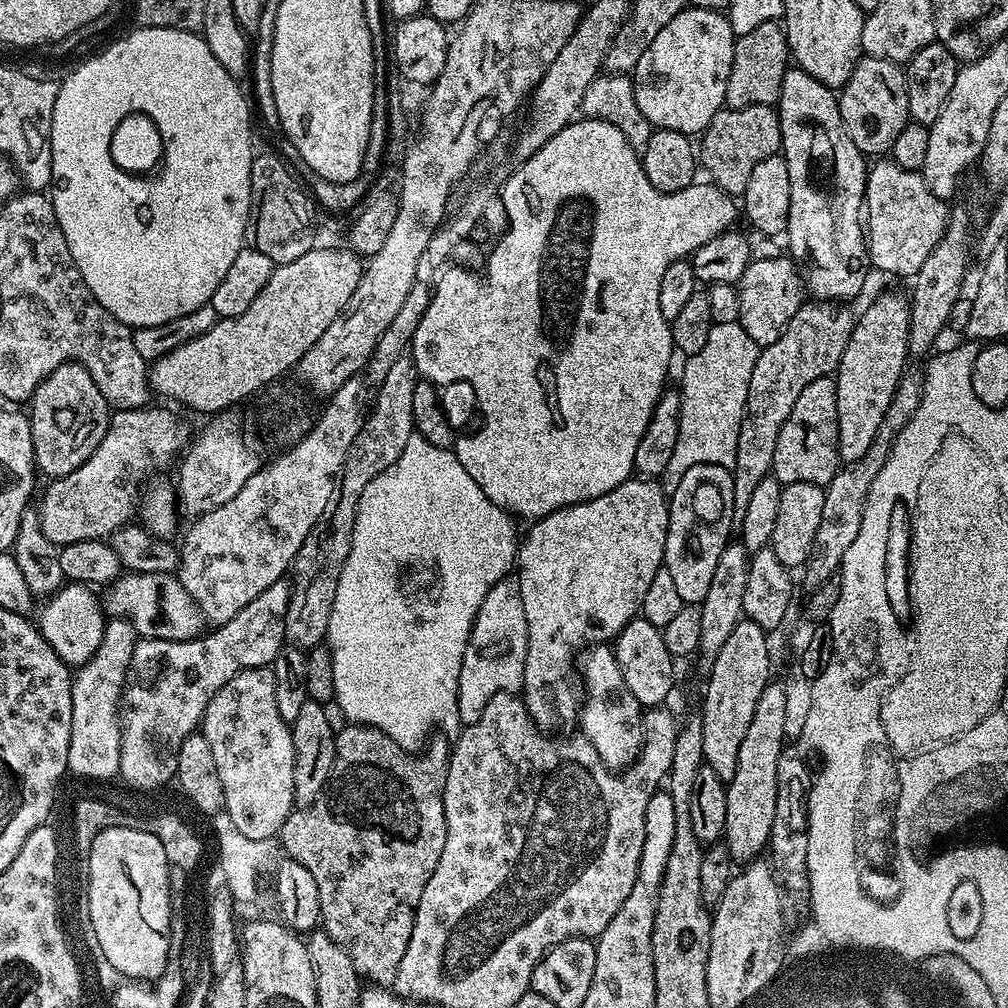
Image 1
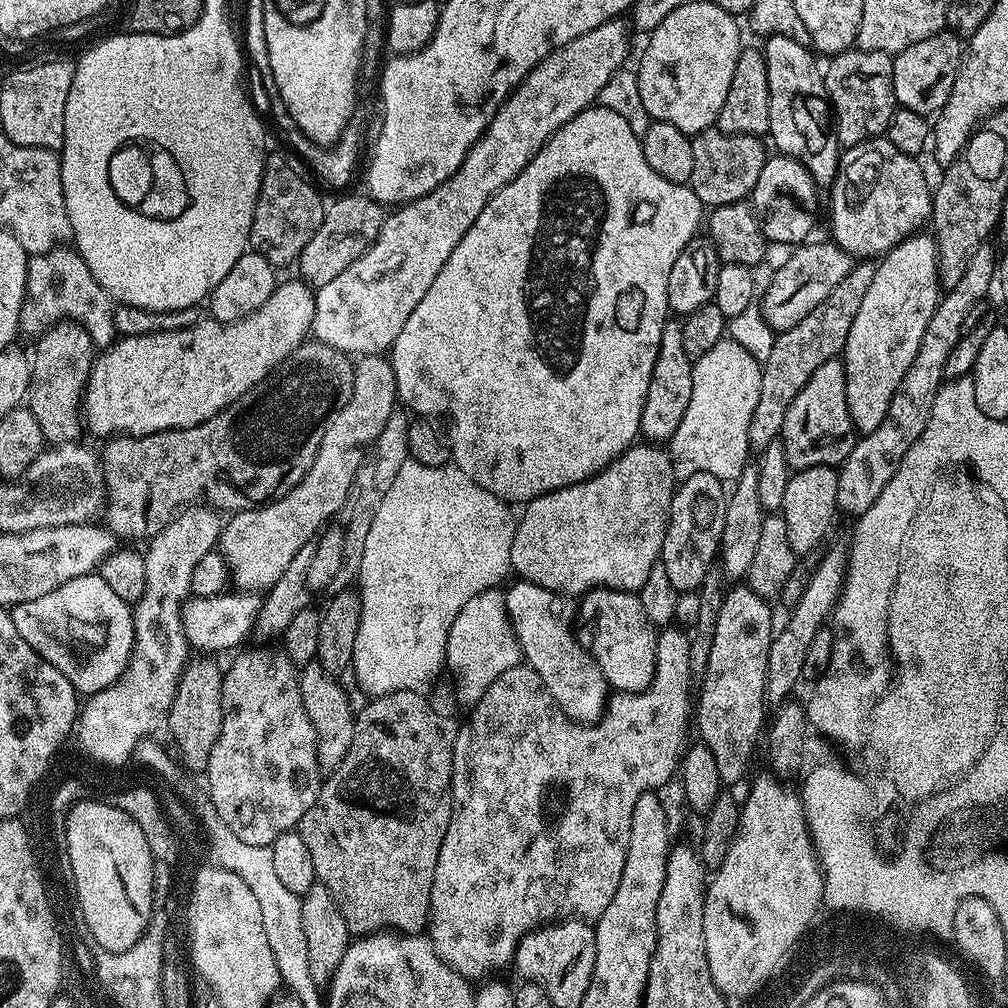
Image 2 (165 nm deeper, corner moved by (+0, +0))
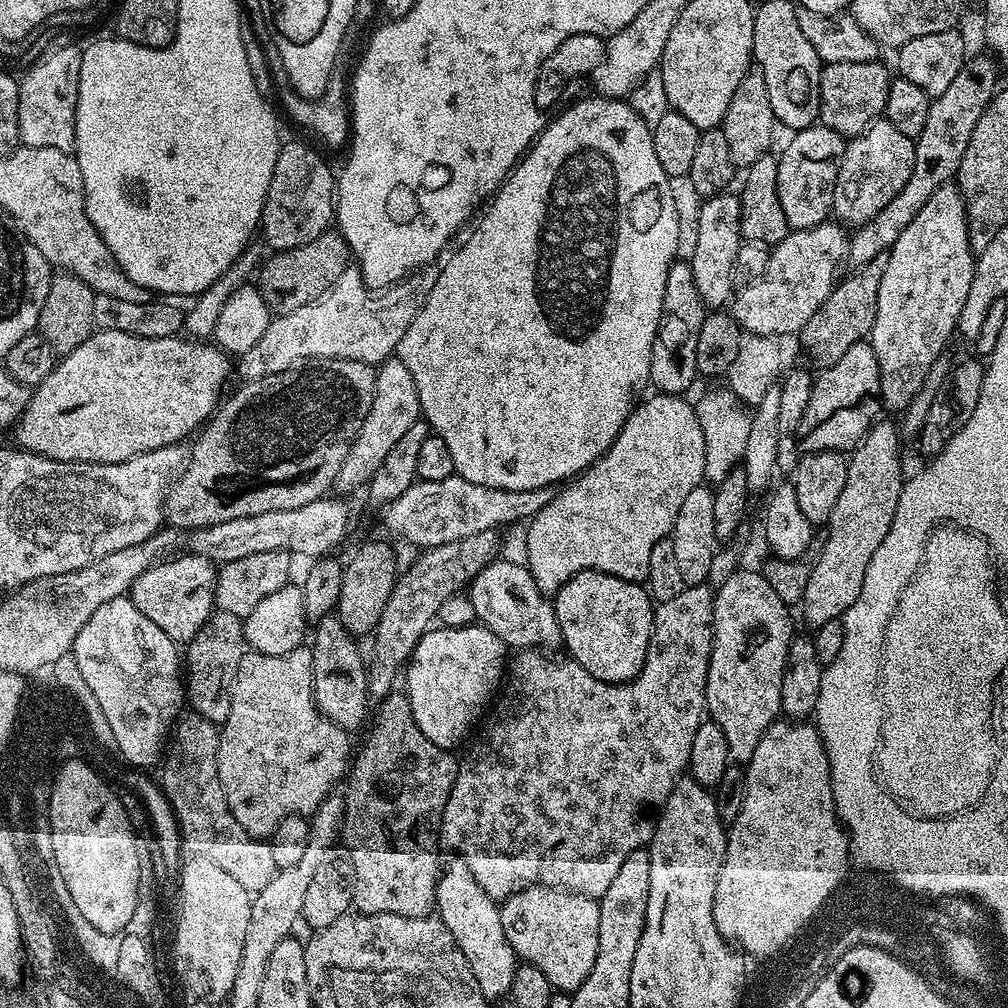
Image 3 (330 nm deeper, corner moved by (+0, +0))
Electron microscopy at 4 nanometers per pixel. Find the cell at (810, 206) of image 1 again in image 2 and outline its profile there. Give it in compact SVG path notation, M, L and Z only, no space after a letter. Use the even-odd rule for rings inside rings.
M769 36L763 41L762 51L767 60L770 82L767 135L772 136L781 153L804 163L817 186L830 186L836 181L836 172L840 168L842 145L836 139L832 104L828 101L824 73L821 65L816 65L813 49L807 44L794 42L794 38Z

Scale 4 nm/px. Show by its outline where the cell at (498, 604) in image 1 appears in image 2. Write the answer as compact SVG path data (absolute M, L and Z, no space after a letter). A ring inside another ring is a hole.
M495 587L474 595L447 634L445 663L456 676L456 698L466 708L475 707L499 674L519 667L523 661L523 652L506 610L504 593L503 589Z

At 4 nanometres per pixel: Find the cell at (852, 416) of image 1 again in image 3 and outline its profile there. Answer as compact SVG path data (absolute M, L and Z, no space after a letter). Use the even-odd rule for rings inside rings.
M955 183L943 184L918 210L914 222L902 230L898 242L888 249L886 270L882 273L882 286L878 286L878 306L874 314L874 326L870 343L874 358L878 358L880 375L880 403L896 414L903 413L912 399L920 393L925 378L930 374L936 360L945 354L948 339L956 332L958 314L966 306L966 293L970 291L970 278L974 278L976 261L968 237L968 219L964 199Z

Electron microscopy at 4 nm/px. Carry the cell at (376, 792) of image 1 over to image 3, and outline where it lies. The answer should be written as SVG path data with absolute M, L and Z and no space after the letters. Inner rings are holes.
M393 690L379 701L377 710L374 712L374 719L371 721L372 733L368 736L368 741L360 748L360 753L355 753L354 759L350 764L350 771L346 776L346 785L348 792L343 793L344 798L344 822L342 825L342 844L348 847L347 855L352 861L352 902L355 911L370 914L398 914L406 918L422 918L423 916L432 916L436 906L436 882L442 875L442 860L436 853L438 841L440 838L440 826L442 824L442 814L446 802L450 798L450 790L456 781L456 769L458 767L457 757L452 757L453 753L446 748L434 746L422 730L418 730L418 722L414 722L414 710L410 710L410 702L403 691Z

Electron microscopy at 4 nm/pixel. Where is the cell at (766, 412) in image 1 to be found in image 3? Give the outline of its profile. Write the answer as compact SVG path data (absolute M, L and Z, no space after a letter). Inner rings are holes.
M887 255L878 256L852 270L852 273L845 280L843 277L832 289L826 302L822 302L820 309L806 322L806 326L800 329L798 339L804 343L805 350L816 359L817 369L823 370L834 366L834 362L838 362L838 358L842 358L842 354L846 354L846 350L850 350L850 346L854 346L859 340L871 337L874 314L878 306L878 286L882 286L882 273L886 270L887 261Z

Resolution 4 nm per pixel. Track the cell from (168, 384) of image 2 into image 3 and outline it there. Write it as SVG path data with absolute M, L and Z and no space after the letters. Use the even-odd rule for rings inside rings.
M97 330L90 338L86 338L86 342L82 342L82 346L63 353L57 359L56 367L52 369L50 375L41 384L35 385L31 389L26 410L14 425L17 440L15 443L25 452L33 452L39 456L54 458L62 462L90 462L91 464L126 462L130 458L140 456L143 452L158 450L171 444L180 444L183 441L183 436L190 435L189 437L191 437L211 417L221 403L222 397L225 395L224 383L227 382L231 372L233 375L234 364L228 353L217 348L212 342L197 342L195 339L185 338L183 335L170 338L138 338L134 334L122 334L118 330L110 330L109 332Z

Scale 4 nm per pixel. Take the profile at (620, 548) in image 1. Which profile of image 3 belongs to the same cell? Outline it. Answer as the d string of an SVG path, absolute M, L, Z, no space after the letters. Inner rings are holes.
M652 394L649 400L647 398L641 399L636 407L632 409L632 413L626 418L618 438L608 447L608 451L595 464L591 464L585 472L567 481L557 491L556 496L546 506L542 506L542 510L538 510L536 516L527 521L526 567L534 578L538 590L544 593L545 596L555 597L556 591L566 582L570 582L570 578L574 578L579 572L605 572L635 584L647 581L650 574L650 554L653 552L654 546L658 546L658 542L671 537L672 527L678 518L678 510L682 510L682 502L688 497L690 490L701 487L702 481L705 479L706 440L703 437L702 426L699 425L695 407L691 403L688 405L686 401L687 399L684 396L666 396L663 394Z

